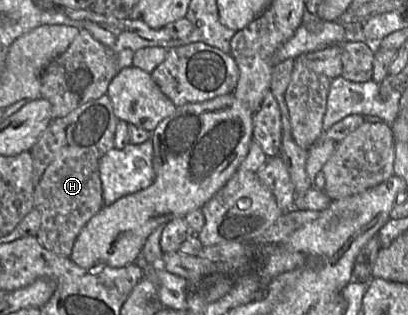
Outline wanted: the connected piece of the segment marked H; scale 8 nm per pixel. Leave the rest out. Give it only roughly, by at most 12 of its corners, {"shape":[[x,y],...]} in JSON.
{"shape":[[103,95],[29,151],[37,238],[70,258],[104,206],[118,121]]}

